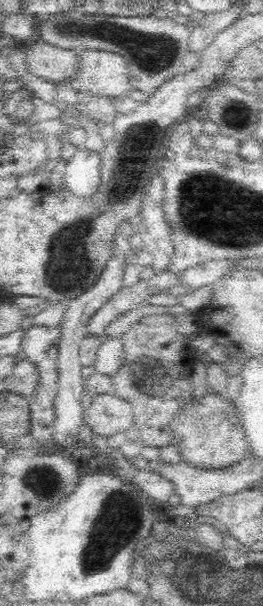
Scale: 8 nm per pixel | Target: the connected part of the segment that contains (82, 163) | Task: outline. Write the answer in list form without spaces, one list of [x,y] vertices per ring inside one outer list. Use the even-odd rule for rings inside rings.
[[[83,147],[77,148],[66,162],[63,187],[77,198],[89,198],[100,182],[100,155]]]

